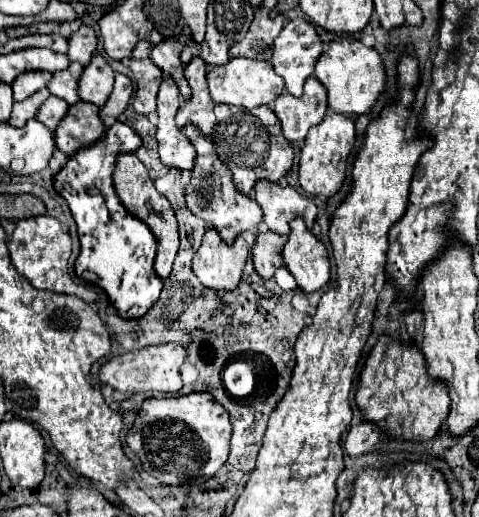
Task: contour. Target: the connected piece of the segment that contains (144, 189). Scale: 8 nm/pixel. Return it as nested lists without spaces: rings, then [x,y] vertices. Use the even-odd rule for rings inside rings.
[[[121,154],[117,158],[117,166],[113,172],[113,184],[115,184],[115,192],[121,198],[123,206],[135,214],[135,218],[143,220],[151,232],[157,238],[157,258],[155,258],[155,272],[161,278],[167,278],[171,274],[171,266],[179,248],[179,236],[177,236],[177,220],[175,220],[175,212],[169,204],[169,200],[159,194],[153,186],[153,180],[149,178],[147,168],[141,164],[141,160],[135,154]]]

